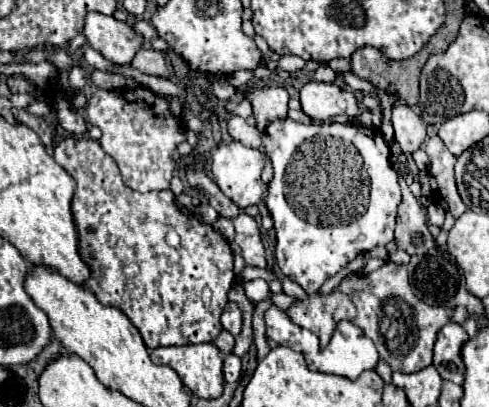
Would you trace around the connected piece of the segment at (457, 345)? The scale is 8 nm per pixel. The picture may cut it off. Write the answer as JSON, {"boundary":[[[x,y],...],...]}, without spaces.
{"boundary":[[[447,323],[437,337],[435,343],[435,369],[439,371],[441,379],[453,381],[457,385],[463,383],[463,359],[461,347],[467,343],[467,331],[457,323]]]}

